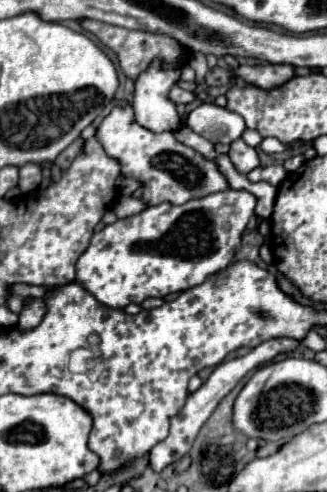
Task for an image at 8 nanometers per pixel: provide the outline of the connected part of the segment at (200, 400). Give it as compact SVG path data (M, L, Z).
M270 339L270 341L264 341L262 345L258 345L258 347L254 347L248 355L244 355L244 357L238 357L238 359L234 359L234 361L224 361L224 363L220 363L216 369L214 369L214 373L208 377L208 381L196 391L196 393L190 393L188 395L188 399L186 399L186 405L182 407L182 411L176 415L176 417L172 417L170 419L170 433L168 433L168 437L164 439L164 441L160 441L160 443L156 443L152 449L150 449L150 467L156 471L156 473L160 473L162 469L166 469L172 461L180 461L190 449L192 449L192 443L194 443L194 439L196 439L196 435L198 435L198 431L200 431L200 427L206 423L206 419L210 417L210 413L216 409L216 405L218 405L218 401L226 395L226 393L230 393L232 389L234 389L234 385L250 371L250 369L254 369L254 367L258 367L258 365L262 365L262 363L268 363L272 357L276 357L278 353L282 353L282 351L292 351L294 347L298 347L300 343L296 341L296 339Z

